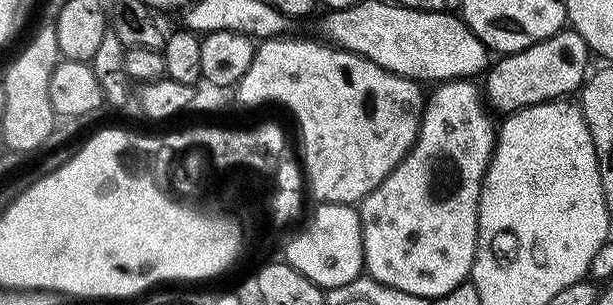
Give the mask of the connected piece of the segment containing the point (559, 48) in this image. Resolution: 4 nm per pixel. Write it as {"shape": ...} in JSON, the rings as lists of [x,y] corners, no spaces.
{"shape":[[[564,27],[549,39],[541,39],[521,51],[500,56],[498,60],[485,73],[485,100],[496,114],[506,115],[537,103],[566,98],[574,89],[575,92],[582,90],[589,76],[587,64],[593,60],[593,54],[575,29]]]}

